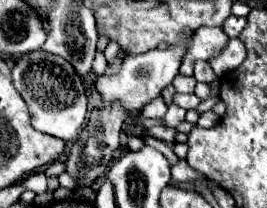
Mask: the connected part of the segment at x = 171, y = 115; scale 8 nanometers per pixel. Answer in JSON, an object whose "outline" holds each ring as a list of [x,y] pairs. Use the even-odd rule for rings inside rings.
{"outline":[[[172,104],[172,106],[168,108],[166,116],[164,116],[164,122],[166,122],[166,126],[176,128],[176,126],[184,120],[184,116],[186,116],[186,110],[180,108],[180,106],[176,106],[176,104]]]}

